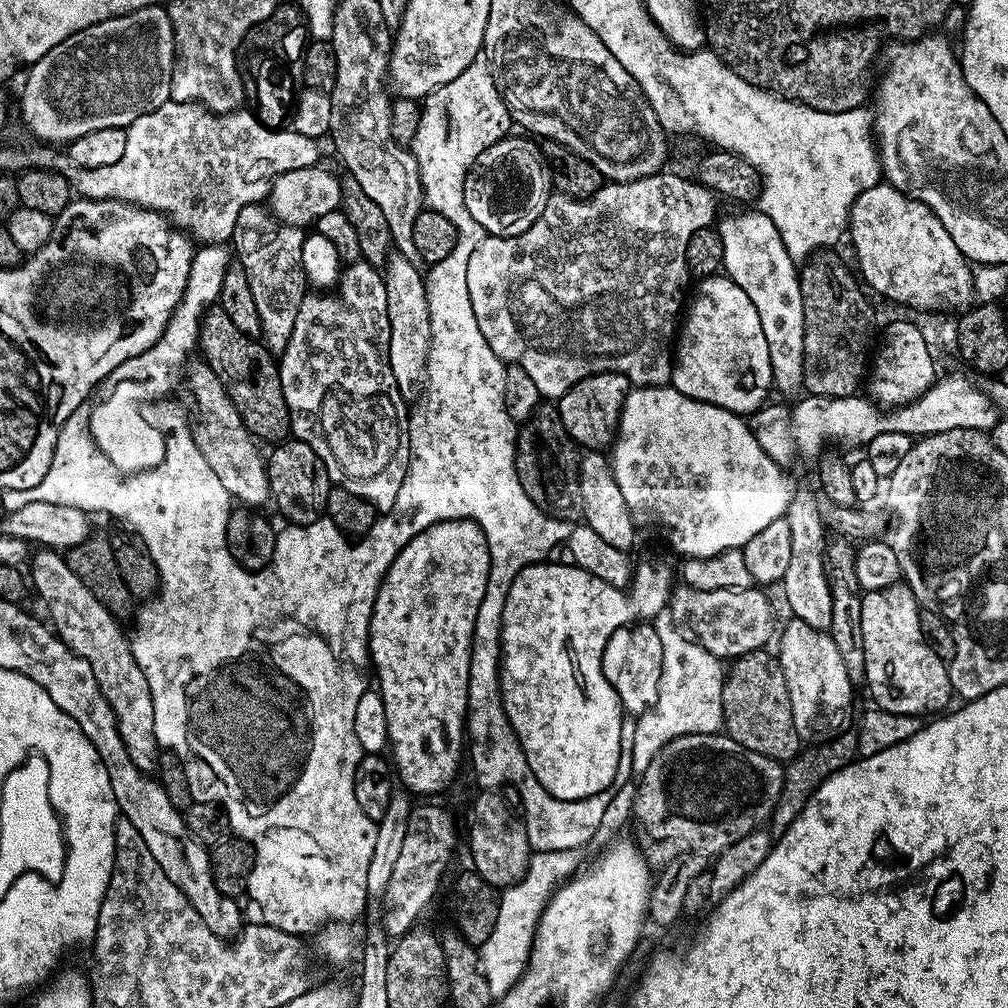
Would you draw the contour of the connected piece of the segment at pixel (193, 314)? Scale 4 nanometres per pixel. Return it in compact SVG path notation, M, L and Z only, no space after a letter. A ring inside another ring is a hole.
M205 244L193 251L188 284L170 318L168 329L162 333L158 342L154 342L154 346L150 346L150 350L122 362L122 366L115 368L108 379L103 381L105 396L95 401L98 412L92 412L94 422L89 422L88 429L101 454L121 474L148 471L163 461L165 433L160 433L140 413L140 407L144 400L160 400L170 395L172 387L181 383L189 359L187 356L192 351L195 353L198 348L200 321L204 313L217 303L224 274L230 267L227 251L229 249L223 244Z

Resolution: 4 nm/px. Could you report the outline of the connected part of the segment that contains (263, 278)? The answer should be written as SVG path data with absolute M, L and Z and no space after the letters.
M260 202L246 206L242 214L238 214L238 222L234 226L230 244L240 255L239 267L244 269L250 282L250 294L254 294L254 306L258 306L262 343L273 354L286 350L306 295L306 277L302 266L305 235L305 229L284 224Z

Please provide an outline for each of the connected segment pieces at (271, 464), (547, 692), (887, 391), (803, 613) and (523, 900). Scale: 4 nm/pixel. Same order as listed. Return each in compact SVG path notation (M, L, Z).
M289 438L277 443L276 448L266 456L268 465L268 481L272 491L271 503L285 516L289 525L309 524L325 515L330 499L329 465L314 454L314 450L306 442Z
M656 558L652 562L635 563L633 578L627 590L615 588L602 578L590 574L586 570L576 567L571 562L565 564L552 564L553 562L541 562L526 566L516 575L514 582L510 586L510 594L506 594L506 606L502 610L502 632L500 634L500 693L504 709L508 715L510 726L514 726L514 734L524 751L524 761L528 763L528 769L532 771L532 777L540 784L544 791L549 792L554 798L559 800L585 800L591 796L597 796L599 792L609 791L616 784L618 774L618 758L620 757L620 747L624 741L626 731L626 713L620 707L620 699L616 693L615 683L611 679L604 677L604 647L608 644L608 639L616 631L633 627L637 623L653 621L656 616L667 609L667 604L671 599L674 581L672 581L672 568L662 558Z
M894 320L884 330L885 338L882 342L882 348L877 352L872 364L874 370L869 373L866 388L868 384L867 395L869 399L879 404L884 409L900 408L902 405L908 405L911 401L916 401L918 397L926 392L935 383L938 373L936 373L935 355L933 355L922 336L920 326L908 320Z
M808 494L793 497L784 519L790 526L790 561L781 580L784 596L795 619L823 631L832 620L832 594L825 574L825 550L828 536L815 500Z
M577 848L533 852L523 876L501 891L494 930L478 950L480 966L488 980L493 999L506 995L524 974L540 914L556 888L579 871L580 855L581 851Z

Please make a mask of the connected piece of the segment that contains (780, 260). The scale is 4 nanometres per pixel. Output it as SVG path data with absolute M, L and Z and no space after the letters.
M759 210L748 213L746 222L719 223L718 231L723 242L723 271L745 291L761 319L762 332L770 351L773 387L777 393L786 396L796 390L798 392L803 387L804 380L805 314L802 310L800 272L796 262L790 258L774 222Z

